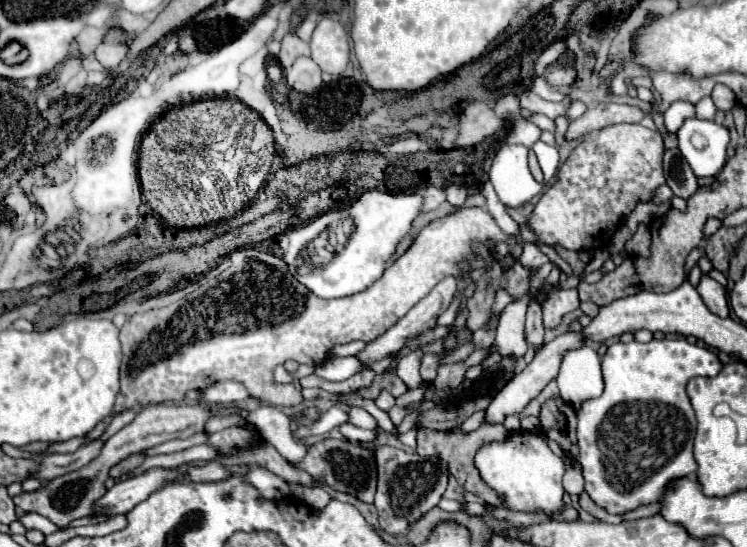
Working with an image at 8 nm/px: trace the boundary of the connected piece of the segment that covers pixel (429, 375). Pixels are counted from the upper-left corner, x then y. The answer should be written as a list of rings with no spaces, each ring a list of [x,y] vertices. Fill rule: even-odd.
[[[426,353],[424,359],[422,359],[422,367],[420,367],[420,373],[422,373],[422,379],[426,383],[432,383],[436,379],[436,371],[440,367],[440,357],[438,353]]]

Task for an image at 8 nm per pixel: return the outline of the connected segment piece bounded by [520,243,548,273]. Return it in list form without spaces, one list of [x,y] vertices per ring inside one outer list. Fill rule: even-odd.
[[[526,243],[526,245],[524,245],[524,253],[522,253],[522,257],[520,257],[520,263],[522,263],[526,269],[532,269],[532,273],[534,273],[534,271],[540,269],[540,265],[544,265],[546,261],[548,261],[548,257],[546,257],[544,253],[540,253],[536,245],[532,245],[532,243]]]

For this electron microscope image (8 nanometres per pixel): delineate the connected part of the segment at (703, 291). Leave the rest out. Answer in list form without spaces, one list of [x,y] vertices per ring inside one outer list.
[[[702,275],[700,283],[696,285],[696,291],[700,293],[702,301],[706,303],[706,307],[718,315],[718,317],[728,317],[730,315],[730,307],[728,307],[728,297],[724,287],[714,281],[710,275]]]

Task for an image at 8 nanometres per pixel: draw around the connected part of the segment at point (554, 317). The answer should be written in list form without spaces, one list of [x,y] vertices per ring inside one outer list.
[[[552,289],[548,295],[540,297],[540,305],[544,311],[544,325],[556,327],[560,323],[560,317],[568,311],[574,311],[580,306],[578,291],[572,289]]]

